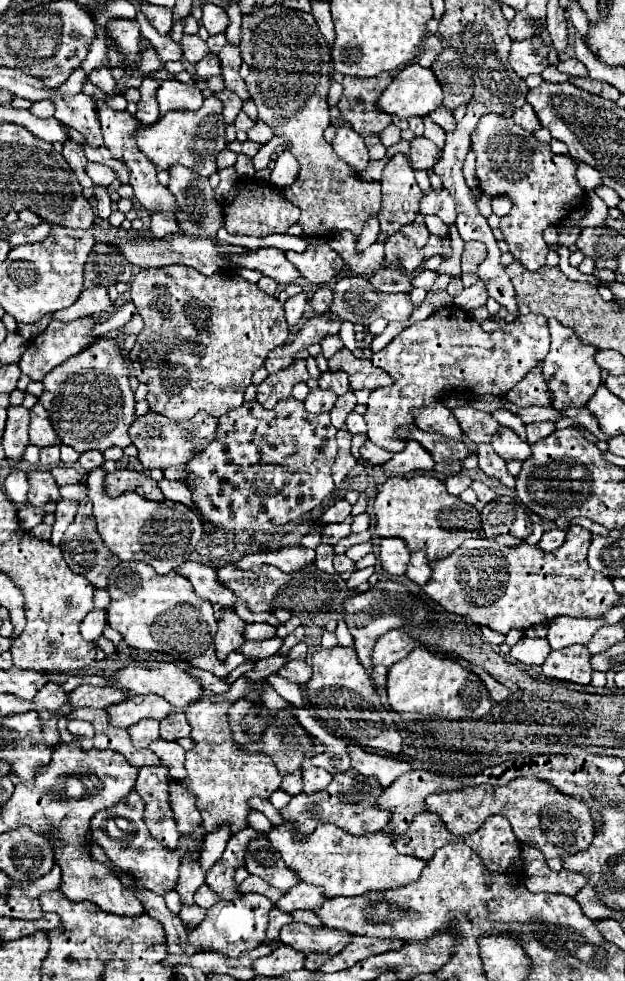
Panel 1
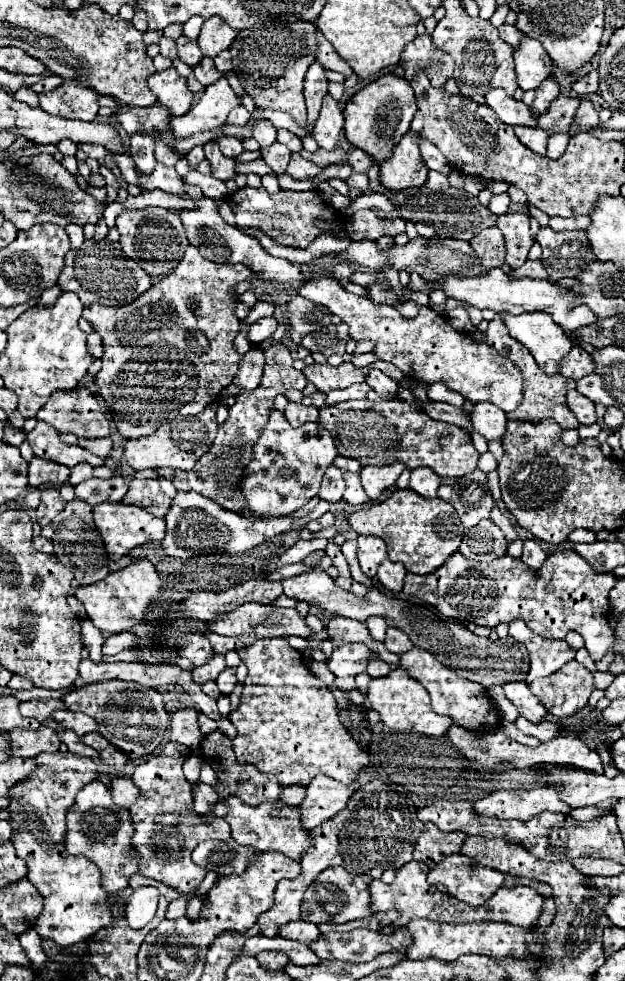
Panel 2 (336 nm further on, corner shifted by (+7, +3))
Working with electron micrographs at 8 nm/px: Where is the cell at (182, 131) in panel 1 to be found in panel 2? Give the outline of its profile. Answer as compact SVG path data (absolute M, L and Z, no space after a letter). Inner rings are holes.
M219 79L217 83L209 85L199 99L197 105L193 105L185 115L171 119L171 129L177 139L189 137L193 133L211 131L213 127L221 127L221 123L227 121L227 115L233 107L241 105L241 99L233 93L227 79Z

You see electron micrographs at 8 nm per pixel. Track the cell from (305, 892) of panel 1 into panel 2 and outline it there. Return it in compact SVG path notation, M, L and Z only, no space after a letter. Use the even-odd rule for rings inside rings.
M329 867L325 869L317 881L309 885L301 905L301 919L309 923L347 923L353 919L363 919L373 915L369 885L373 877L369 875L351 875L343 867Z

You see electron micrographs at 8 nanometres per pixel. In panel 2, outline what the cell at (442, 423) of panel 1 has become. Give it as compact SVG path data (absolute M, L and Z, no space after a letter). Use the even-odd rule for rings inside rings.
M371 369L365 377L367 385L381 397L387 397L387 395L397 395L397 383L393 379L389 379L383 371L379 369Z

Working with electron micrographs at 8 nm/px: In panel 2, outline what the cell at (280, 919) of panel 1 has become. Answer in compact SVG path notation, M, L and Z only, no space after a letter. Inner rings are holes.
M293 921L293 923L287 923L283 929L281 929L281 937L285 939L293 939L293 941L299 941L299 943L313 943L319 939L319 927L313 925L313 923L307 923L307 921Z

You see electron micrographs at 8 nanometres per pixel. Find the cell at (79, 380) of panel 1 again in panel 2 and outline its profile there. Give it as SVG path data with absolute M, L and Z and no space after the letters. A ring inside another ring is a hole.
M73 389L69 393L57 391L37 413L39 421L53 425L59 433L73 433L85 439L109 437L111 415L101 411L99 401L87 389Z

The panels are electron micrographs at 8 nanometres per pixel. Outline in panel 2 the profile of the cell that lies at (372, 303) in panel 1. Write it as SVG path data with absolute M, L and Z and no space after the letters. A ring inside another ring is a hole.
M293 295L287 303L287 319L289 319L289 335L295 345L299 345L299 339L309 335L311 331L317 331L317 327L329 325L329 311L321 307L319 303L313 303L301 295Z

